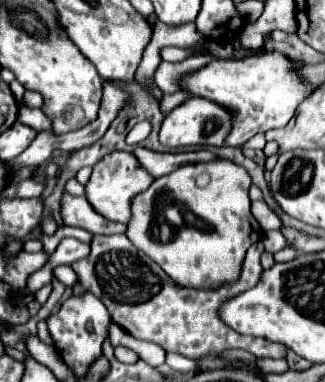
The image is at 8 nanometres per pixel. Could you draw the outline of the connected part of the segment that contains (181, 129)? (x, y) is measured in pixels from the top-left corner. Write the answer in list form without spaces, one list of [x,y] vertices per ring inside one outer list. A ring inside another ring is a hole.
[[[191,97],[165,115],[159,129],[159,141],[167,147],[187,147],[187,145],[217,145],[219,147],[223,145],[223,139],[227,137],[229,129],[231,129],[231,113],[227,109],[223,109],[221,105],[213,101]]]

